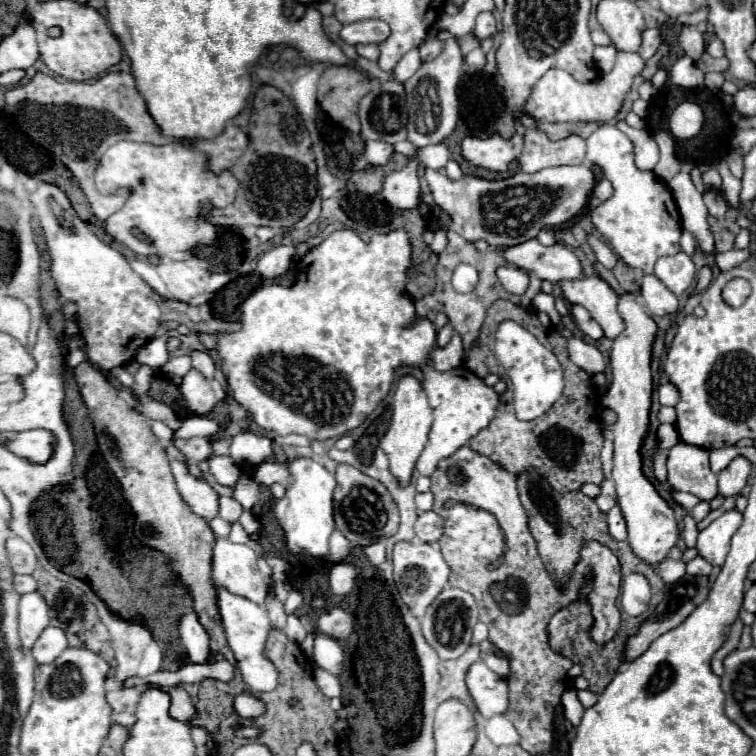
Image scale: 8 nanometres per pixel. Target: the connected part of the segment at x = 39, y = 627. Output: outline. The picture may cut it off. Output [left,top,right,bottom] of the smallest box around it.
[20,592,48,648]

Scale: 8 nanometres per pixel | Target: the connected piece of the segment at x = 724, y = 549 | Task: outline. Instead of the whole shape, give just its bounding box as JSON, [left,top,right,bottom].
[696,510,742,566]

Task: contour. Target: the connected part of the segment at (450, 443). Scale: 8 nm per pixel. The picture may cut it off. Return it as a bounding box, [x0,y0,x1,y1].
[416,366,500,476]

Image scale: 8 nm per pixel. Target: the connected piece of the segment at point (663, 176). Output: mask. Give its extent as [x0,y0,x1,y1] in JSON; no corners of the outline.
[654,146,680,180]

